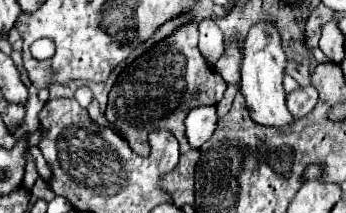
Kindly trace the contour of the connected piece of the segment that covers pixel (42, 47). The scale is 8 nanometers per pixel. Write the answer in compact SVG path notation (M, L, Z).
M44 38L36 41L36 59L45 60L55 53L55 45L52 40Z

